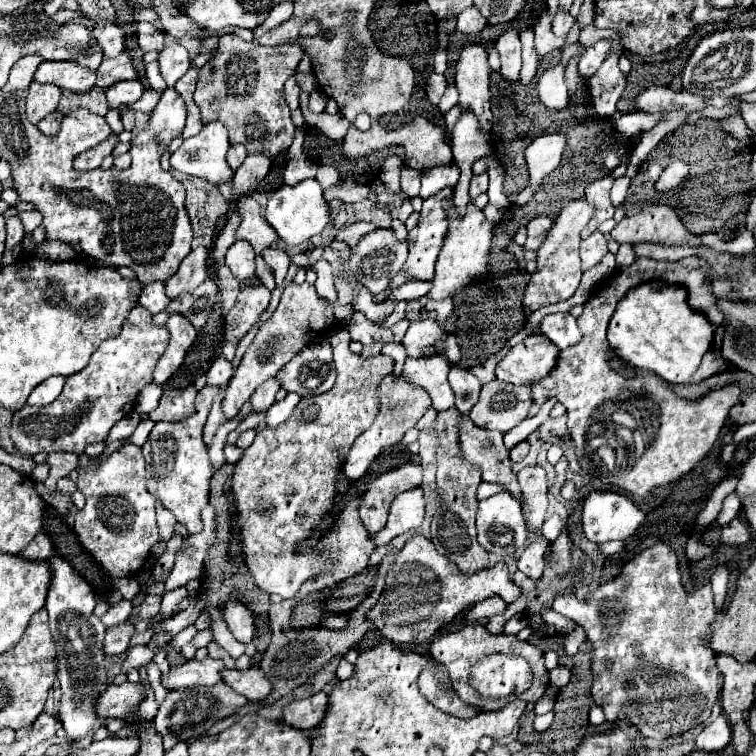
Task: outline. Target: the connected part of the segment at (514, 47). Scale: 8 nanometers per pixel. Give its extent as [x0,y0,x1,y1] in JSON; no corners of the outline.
[494,29,522,81]

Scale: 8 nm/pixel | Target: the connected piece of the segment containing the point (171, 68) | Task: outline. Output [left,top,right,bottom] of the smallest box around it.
[158,45,190,87]

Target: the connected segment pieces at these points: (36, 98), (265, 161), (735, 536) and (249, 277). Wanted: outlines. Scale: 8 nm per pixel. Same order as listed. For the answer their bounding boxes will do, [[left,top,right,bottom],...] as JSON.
[[26,83,62,123],[232,153,270,201],[722,519,748,545],[226,241,258,283]]

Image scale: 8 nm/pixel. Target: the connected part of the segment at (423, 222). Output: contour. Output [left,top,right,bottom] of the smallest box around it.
[373,187,452,302]

